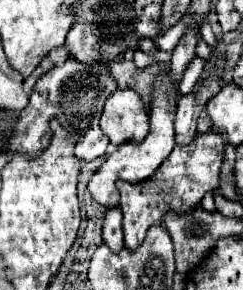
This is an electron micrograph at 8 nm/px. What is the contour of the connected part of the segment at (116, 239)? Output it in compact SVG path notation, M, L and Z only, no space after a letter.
M112 207L108 209L106 217L104 217L104 229L102 229L102 237L106 241L106 245L112 251L120 251L124 247L124 234L122 228L122 211L120 207Z

